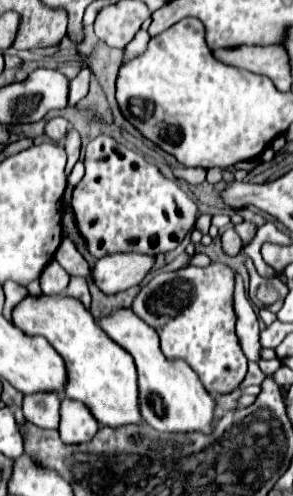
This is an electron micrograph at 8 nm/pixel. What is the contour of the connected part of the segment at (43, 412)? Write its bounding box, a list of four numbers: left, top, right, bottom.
[24,392,60,428]

